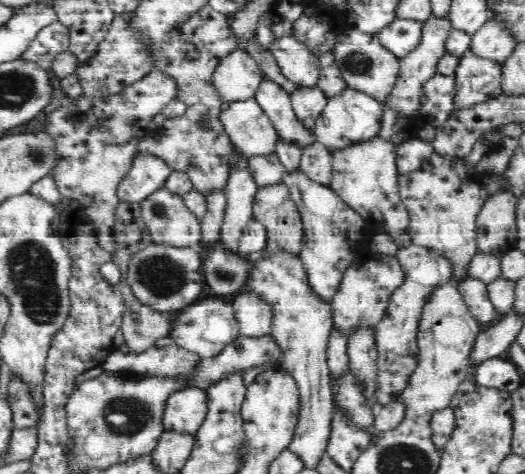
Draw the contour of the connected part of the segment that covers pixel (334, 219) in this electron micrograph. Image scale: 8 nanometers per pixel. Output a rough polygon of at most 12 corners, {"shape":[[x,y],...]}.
{"shape":[[301,172],[285,175],[301,259],[327,301],[359,260],[362,216]]}

